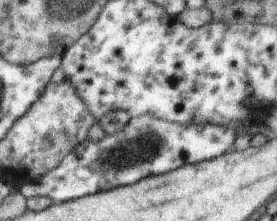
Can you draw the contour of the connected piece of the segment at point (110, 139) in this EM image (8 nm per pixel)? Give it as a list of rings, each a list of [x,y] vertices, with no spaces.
[[[150,114],[142,117],[131,117],[123,131],[111,136],[105,135],[99,142],[85,142],[75,148],[73,153],[61,162],[61,165],[51,169],[39,181],[30,181],[21,184],[19,188],[28,196],[48,196],[53,202],[62,203],[81,197],[87,197],[93,193],[101,193],[111,189],[117,189],[125,185],[133,185],[147,177],[161,176],[178,169],[184,164],[194,165],[201,161],[210,161],[212,158],[225,156],[233,150],[233,143],[237,133],[232,128],[217,125],[187,125],[157,120]]]

